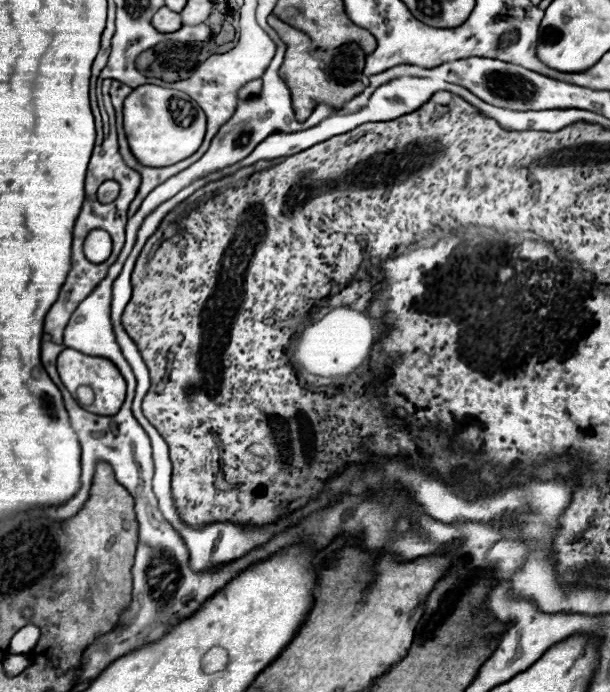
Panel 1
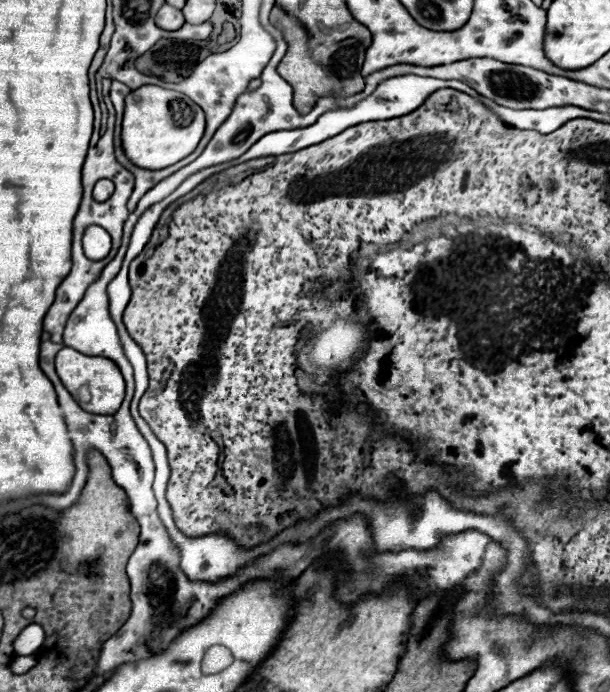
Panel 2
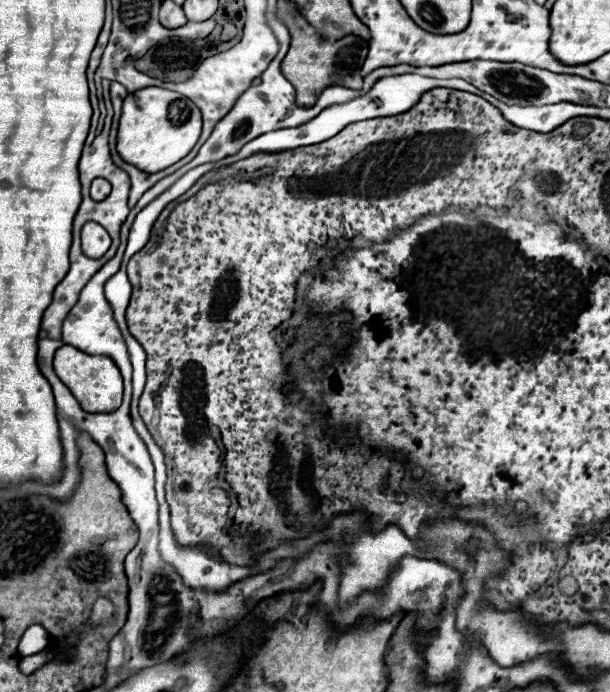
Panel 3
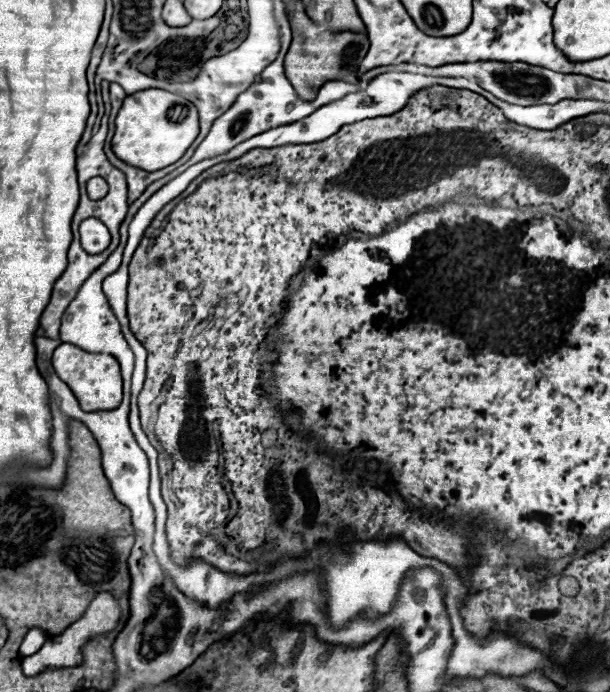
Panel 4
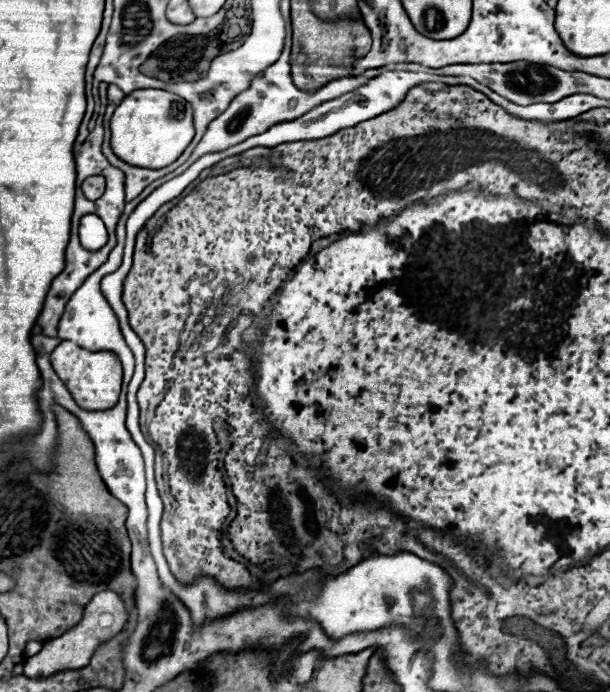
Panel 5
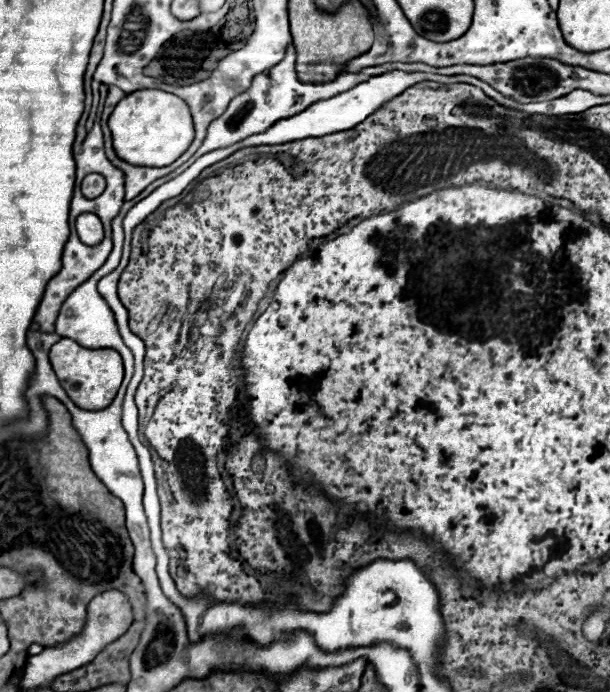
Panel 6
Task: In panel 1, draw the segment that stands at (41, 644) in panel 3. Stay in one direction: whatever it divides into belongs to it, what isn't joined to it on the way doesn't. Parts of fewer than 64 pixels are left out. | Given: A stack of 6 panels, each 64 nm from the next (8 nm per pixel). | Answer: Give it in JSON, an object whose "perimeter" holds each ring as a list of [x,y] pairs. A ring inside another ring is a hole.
{"perimeter":[[[28,624],[26,628],[22,628],[10,642],[10,654],[28,654],[34,650],[34,646],[40,640],[40,628],[34,624]]]}

